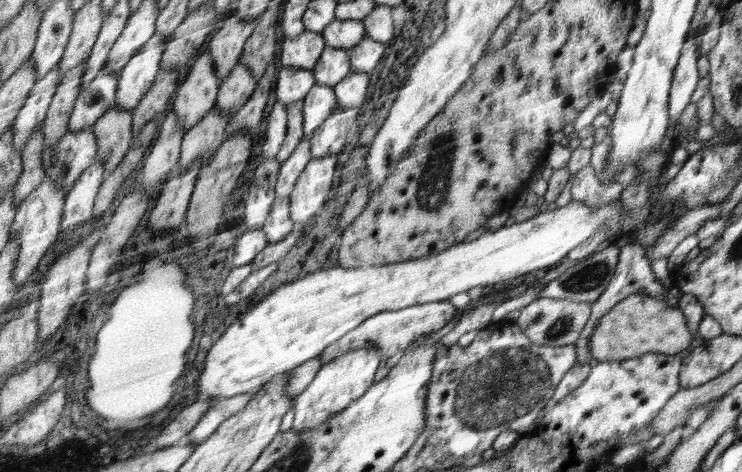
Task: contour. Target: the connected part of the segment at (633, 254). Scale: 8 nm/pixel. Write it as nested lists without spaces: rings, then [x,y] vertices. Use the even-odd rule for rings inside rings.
[[[630,243],[625,246],[622,246],[619,249],[619,259],[615,269],[613,270],[612,278],[608,281],[608,284],[605,286],[605,289],[602,291],[602,294],[595,300],[591,306],[593,311],[590,316],[590,320],[586,324],[583,332],[580,333],[579,340],[575,342],[576,350],[578,351],[578,360],[582,364],[589,360],[590,345],[589,340],[596,328],[596,325],[599,324],[599,320],[613,309],[613,306],[616,306],[623,298],[640,292],[640,288],[645,288],[646,292],[650,297],[655,299],[664,300],[664,293],[668,292],[654,276],[651,262],[647,259],[647,251],[643,246],[639,244]]]

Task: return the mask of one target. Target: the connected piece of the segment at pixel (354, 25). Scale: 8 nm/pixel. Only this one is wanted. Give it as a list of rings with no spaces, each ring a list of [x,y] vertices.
[[[334,19],[321,35],[329,47],[347,49],[366,37],[363,21]]]

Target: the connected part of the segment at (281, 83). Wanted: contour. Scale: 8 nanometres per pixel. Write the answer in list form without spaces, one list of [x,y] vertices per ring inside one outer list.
[[[291,67],[280,68],[276,82],[277,101],[283,102],[285,106],[296,101],[302,102],[316,83],[311,70],[294,70]]]

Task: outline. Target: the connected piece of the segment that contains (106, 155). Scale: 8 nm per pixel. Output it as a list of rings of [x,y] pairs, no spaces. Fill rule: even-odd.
[[[114,104],[91,127],[96,136],[95,160],[103,164],[104,179],[120,164],[132,144],[131,112],[132,110],[121,110]]]

